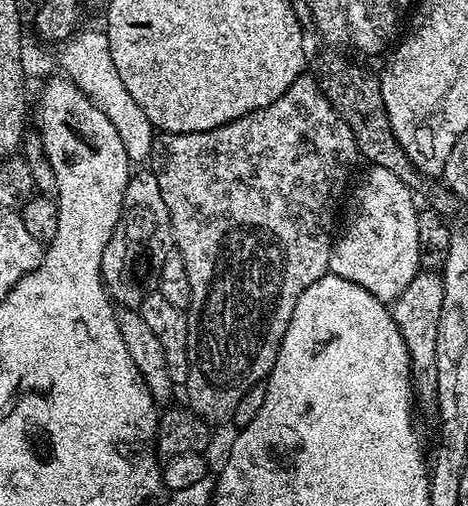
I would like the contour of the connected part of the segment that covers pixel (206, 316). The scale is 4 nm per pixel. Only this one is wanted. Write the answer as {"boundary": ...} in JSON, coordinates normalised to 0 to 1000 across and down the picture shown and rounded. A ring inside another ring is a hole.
{"boundary":[[[645,146],[613,178],[577,209],[556,213],[532,229],[509,233],[489,245],[466,249],[438,261],[355,261],[327,267],[321,336],[338,352],[338,368],[346,375],[346,391],[355,391],[355,415],[363,415],[368,470],[374,496],[382,498],[397,526],[397,549],[406,549],[410,589],[402,595],[397,623],[402,626],[402,792],[400,804],[417,814],[429,830],[455,840],[487,830],[504,814],[504,804],[521,791],[521,781],[547,757],[571,753],[590,702],[598,690],[603,668],[615,650],[620,628],[628,621],[628,605],[637,589],[662,563],[679,557],[703,536],[701,512],[714,494],[709,466],[709,433],[720,433],[718,405],[729,401],[735,370],[744,364],[744,346],[752,340],[752,322],[765,316],[759,265],[716,221],[712,209],[690,186],[677,152]],[[530,514],[530,577],[538,577],[538,696],[513,696],[513,569],[519,561],[519,520]]]}

